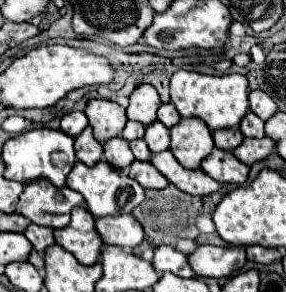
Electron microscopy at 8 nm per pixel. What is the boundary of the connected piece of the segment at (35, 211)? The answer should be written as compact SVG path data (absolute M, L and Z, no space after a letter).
M45 179L25 185L19 199L19 215L27 217L35 225L45 225L51 229L65 227L69 223L69 213L73 207L81 205L83 197L69 187L53 187Z

